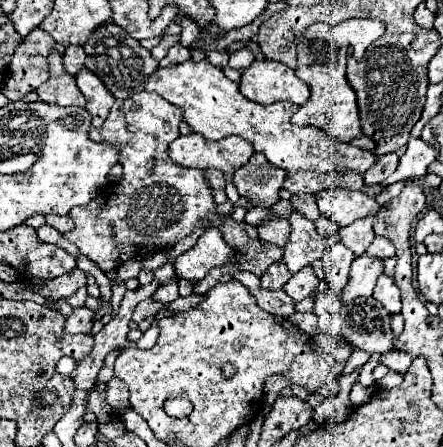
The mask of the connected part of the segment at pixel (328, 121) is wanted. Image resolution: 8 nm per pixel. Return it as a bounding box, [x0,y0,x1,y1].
[291,24,363,142]

